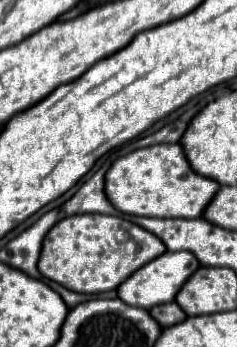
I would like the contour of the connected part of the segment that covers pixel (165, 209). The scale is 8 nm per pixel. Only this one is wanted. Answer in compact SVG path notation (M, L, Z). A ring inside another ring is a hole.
M160 143L160 145L150 145L150 147L144 147L144 149L136 149L124 157L118 157L110 169L106 171L106 177L104 177L104 193L108 197L110 203L114 203L114 207L126 215L138 215L138 217L200 217L202 211L206 209L206 205L212 201L212 197L216 195L218 191L218 183L208 179L208 177L202 177L202 175L196 175L184 153L182 153L182 147L178 143Z

